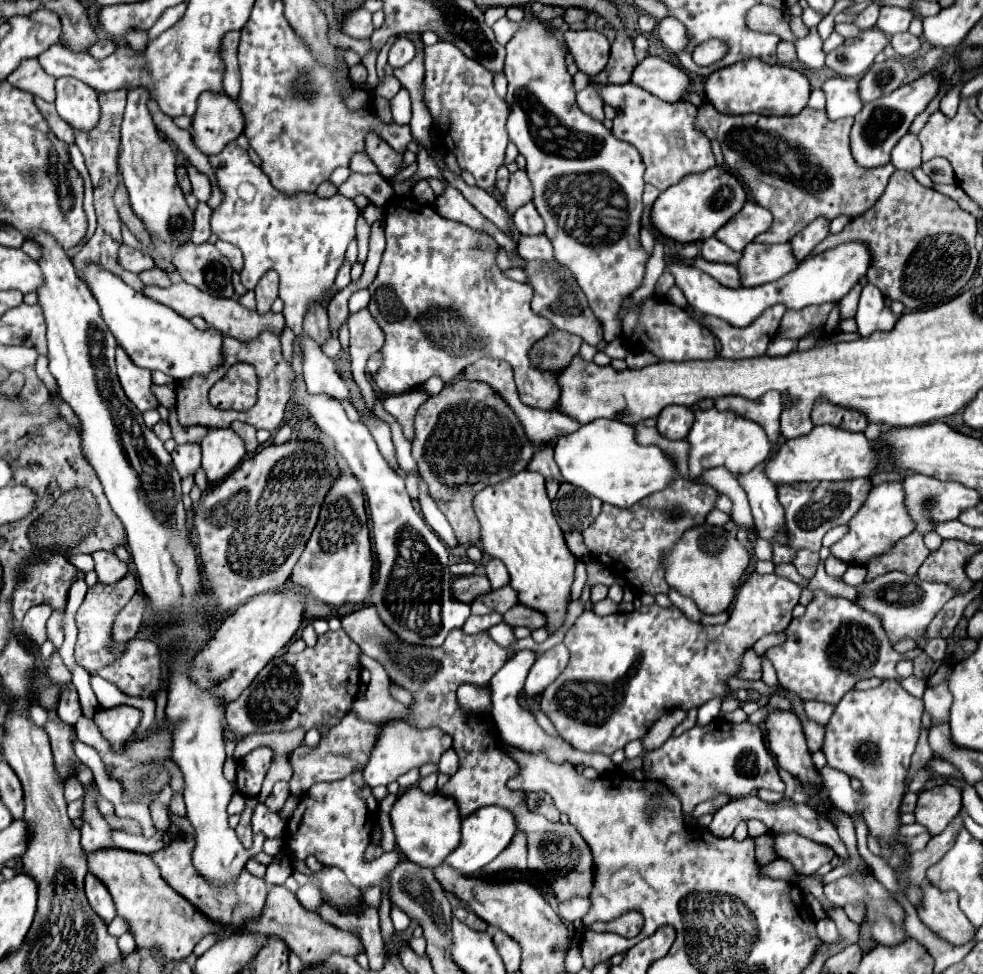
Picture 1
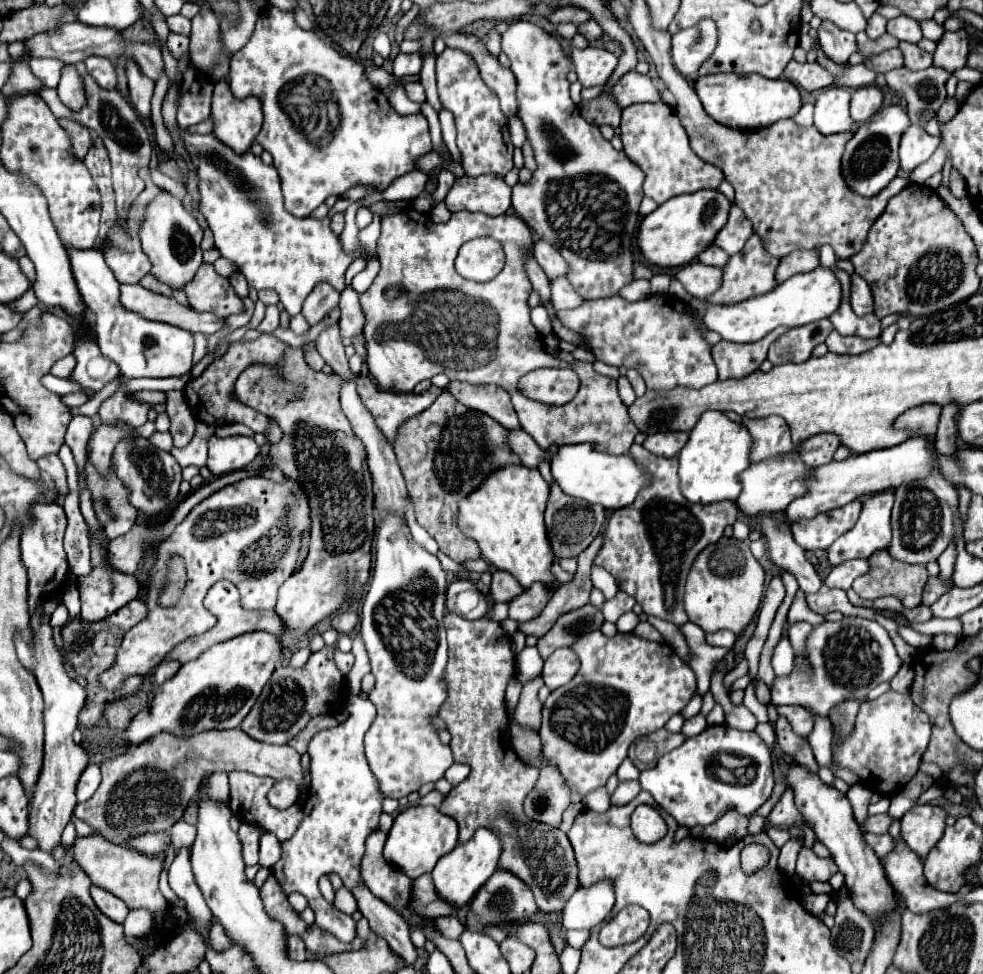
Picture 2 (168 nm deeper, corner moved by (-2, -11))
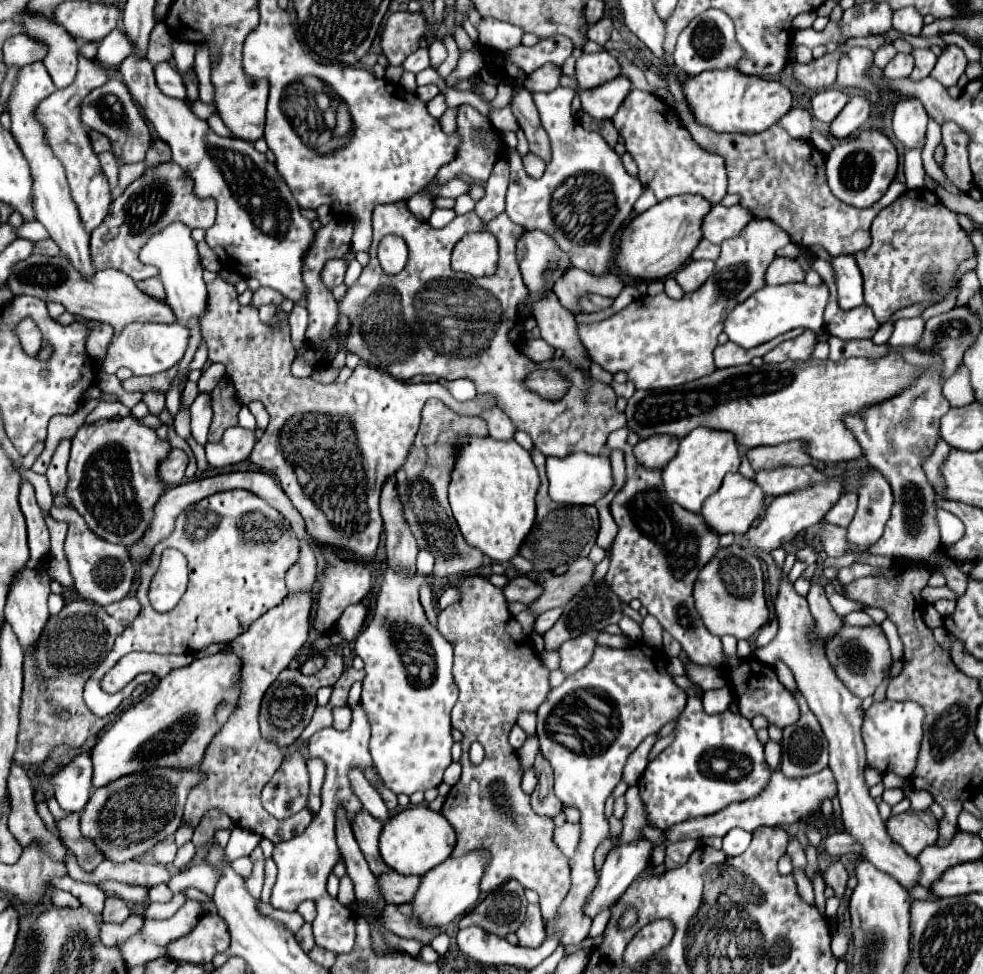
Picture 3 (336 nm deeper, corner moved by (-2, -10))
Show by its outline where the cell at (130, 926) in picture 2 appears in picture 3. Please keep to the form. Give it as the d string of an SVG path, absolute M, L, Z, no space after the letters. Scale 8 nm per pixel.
M176 894L174 896L174 900L170 900L170 902L166 902L166 904L158 904L158 902L152 902L148 908L144 908L144 912L142 912L142 918L168 918L168 916L172 916L182 904L186 902L186 898L184 898L184 894Z

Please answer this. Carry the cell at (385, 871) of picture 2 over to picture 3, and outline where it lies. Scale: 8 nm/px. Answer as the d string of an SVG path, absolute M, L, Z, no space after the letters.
M358 814L358 820L354 820L354 836L356 836L356 842L372 870L374 876L382 876L386 874L386 870L390 870L382 856L380 856L380 850L378 850L378 840L380 840L380 834L382 834L382 822L376 822L376 818L372 818L370 814Z

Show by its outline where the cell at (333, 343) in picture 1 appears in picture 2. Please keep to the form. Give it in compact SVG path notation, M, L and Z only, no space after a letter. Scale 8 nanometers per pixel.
M316 349L309 350L305 353L305 361L315 371L321 371L325 365L325 361Z

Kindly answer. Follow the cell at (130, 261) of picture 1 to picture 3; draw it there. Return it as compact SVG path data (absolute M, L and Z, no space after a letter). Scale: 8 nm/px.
M176 162L148 168L144 176L134 180L110 204L108 216L104 218L102 226L98 226L98 230L94 230L94 234L90 236L94 266L98 266L98 270L104 270L104 268L120 270L136 282L146 280L150 276L156 276L158 270L154 270L154 266L144 266L138 260L138 252L154 232L158 232L162 226L168 226L174 220L186 222L186 226L190 228L206 230L214 224L214 218L216 218L214 202L194 198L190 178L186 178L186 172Z

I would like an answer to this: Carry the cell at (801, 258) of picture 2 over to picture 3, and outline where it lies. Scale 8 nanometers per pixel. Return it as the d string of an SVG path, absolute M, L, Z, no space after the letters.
M776 258L766 272L768 284L786 284L786 282L800 282L804 280L806 272L794 258Z

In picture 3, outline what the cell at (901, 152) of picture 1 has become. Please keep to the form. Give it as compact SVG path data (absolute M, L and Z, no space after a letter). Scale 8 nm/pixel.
M900 98L894 108L894 136L902 144L904 150L920 148L920 142L926 140L926 122L928 114L920 100L916 98Z

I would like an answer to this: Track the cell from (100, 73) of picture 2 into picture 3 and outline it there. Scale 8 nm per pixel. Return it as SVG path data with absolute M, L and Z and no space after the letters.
M80 56L78 76L76 76L74 84L66 90L56 90L48 98L44 98L34 112L34 116L44 126L44 132L46 132L44 136L46 136L46 142L48 142L50 150L54 152L54 156L66 168L66 178L68 178L68 184L70 184L72 200L78 206L82 224L84 224L88 234L92 234L102 224L102 220L106 218L108 206L112 202L112 192L110 192L110 186L106 182L106 176L102 174L102 168L100 168L100 162L98 162L96 154L90 150L90 140L86 138L86 128L82 126L82 122L78 118L78 106L80 106L80 100L86 94L90 94L94 88L106 84L110 78L112 78L110 72L98 60Z

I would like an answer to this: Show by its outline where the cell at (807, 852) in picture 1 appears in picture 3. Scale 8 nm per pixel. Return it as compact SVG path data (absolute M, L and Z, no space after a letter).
M830 862L824 870L822 870L822 878L824 884L830 886L836 894L836 898L842 898L844 888L846 888L846 880L848 880L848 872L842 866L842 862Z

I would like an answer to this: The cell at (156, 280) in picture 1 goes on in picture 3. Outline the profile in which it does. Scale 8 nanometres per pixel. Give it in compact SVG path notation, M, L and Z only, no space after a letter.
M148 278L148 280L142 280L142 282L138 282L138 288L140 288L142 292L146 292L146 294L158 298L158 300L164 300L164 298L166 298L164 286L162 286L160 278Z

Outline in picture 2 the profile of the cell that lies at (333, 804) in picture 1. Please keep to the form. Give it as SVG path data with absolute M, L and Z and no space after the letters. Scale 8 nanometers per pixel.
M352 693L346 697L344 707L348 707L350 717L332 729L316 733L308 745L312 783L308 789L308 799L302 807L304 821L294 837L282 843L282 857L274 863L272 875L280 883L284 895L298 891L310 901L310 907L316 911L316 925L320 929L344 943L352 943L356 937L354 919L322 899L318 879L322 875L337 873L349 889L360 883L364 841L374 829L378 829L384 795L378 791L378 779L374 779L374 773L370 771L362 741L364 733L374 721L376 707L368 699L360 699Z

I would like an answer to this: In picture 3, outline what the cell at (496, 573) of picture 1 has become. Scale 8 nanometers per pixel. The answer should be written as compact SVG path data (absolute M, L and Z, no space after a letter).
M516 576L502 588L502 592L508 602L530 604L530 602L534 602L534 598L538 598L542 594L542 588L528 576Z

